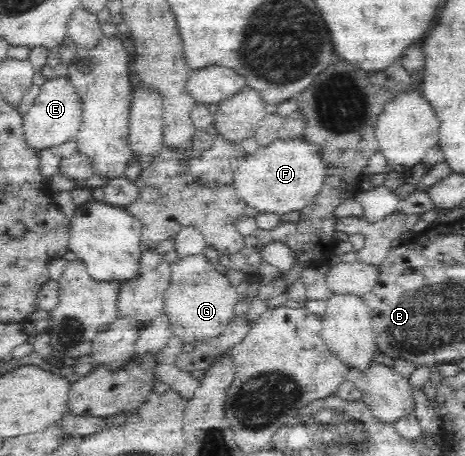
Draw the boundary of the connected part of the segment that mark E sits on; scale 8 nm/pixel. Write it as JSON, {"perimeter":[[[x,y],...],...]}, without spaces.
{"perimeter":[[[56,76],[46,80],[37,98],[22,116],[22,131],[25,144],[31,150],[43,150],[59,146],[73,139],[81,122],[80,100],[77,100],[67,76]]]}

